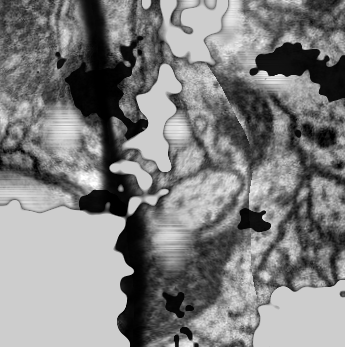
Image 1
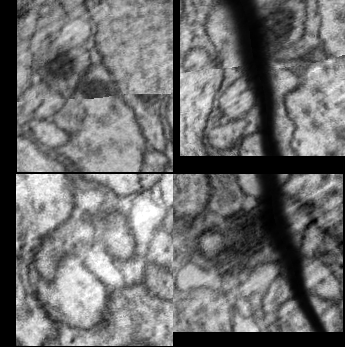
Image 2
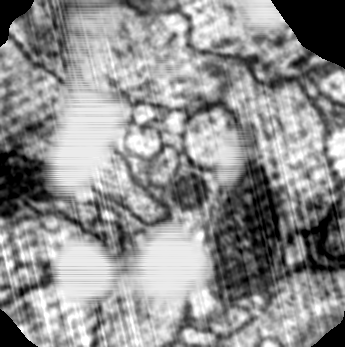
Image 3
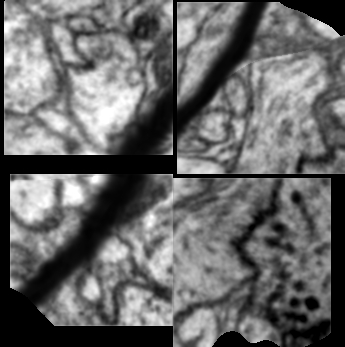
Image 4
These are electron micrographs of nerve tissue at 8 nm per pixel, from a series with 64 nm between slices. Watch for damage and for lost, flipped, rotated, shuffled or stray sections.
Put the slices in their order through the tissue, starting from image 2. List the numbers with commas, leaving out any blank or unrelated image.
2, 4, 3, 1

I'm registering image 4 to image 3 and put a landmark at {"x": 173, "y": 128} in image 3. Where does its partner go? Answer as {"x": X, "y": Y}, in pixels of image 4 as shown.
{"x": 223, "y": 150}

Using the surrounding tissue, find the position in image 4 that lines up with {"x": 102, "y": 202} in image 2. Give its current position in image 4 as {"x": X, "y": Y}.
{"x": 51, "y": 125}

